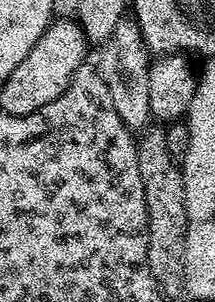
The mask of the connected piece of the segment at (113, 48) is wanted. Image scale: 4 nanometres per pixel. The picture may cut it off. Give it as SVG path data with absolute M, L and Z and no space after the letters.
M124 19L117 23L113 35L98 46L99 61L97 68L101 79L105 79L105 87L109 87L109 95L113 99L113 107L117 107L117 115L125 127L132 131L148 128L152 120L149 107L149 71L151 70L152 54L134 20Z

